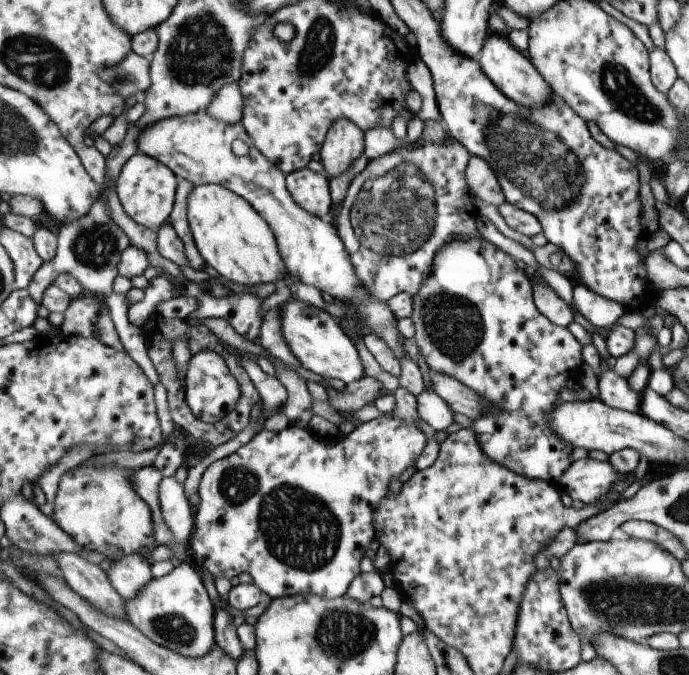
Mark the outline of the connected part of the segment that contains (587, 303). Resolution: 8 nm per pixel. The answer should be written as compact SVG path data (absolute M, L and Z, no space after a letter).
M579 284L572 289L572 301L578 313L581 314L593 326L605 328L615 324L623 314L629 314L626 306L608 300L603 296L589 290L584 284Z

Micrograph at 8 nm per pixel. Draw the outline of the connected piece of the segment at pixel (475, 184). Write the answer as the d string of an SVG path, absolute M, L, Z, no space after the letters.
M471 155L465 170L470 191L479 196L479 200L500 207L505 201L505 192L499 182L491 161L481 156Z

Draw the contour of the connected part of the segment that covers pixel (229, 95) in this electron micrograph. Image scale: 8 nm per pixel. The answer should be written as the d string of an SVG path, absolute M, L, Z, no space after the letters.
M237 83L225 86L217 96L213 96L213 102L205 110L211 118L227 124L237 124L243 121L245 110L244 94Z

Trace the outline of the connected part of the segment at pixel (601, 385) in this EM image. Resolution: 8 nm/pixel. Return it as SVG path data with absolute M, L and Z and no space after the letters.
M608 368L598 376L598 398L610 408L638 413L640 394L633 389L630 381Z

